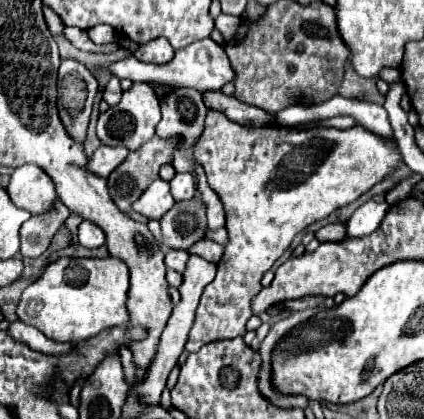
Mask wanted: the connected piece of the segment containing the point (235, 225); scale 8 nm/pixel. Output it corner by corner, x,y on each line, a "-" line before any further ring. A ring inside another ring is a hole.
208,110
206,130
202,134
202,140
198,140
198,144
194,146
194,156
198,156
198,162
206,172
208,186
218,194
220,202
224,204
228,244
224,246
224,254
218,262
216,278
204,288
204,294
196,308
196,318
184,344
184,350
188,354
198,352
204,344
214,340
244,336
246,322
254,314
252,298
262,290
260,280
288,250
292,238
306,226
330,216
334,210
360,198
398,164
402,164
402,156
394,140
372,134
362,126
354,126
348,130
296,130
276,124
268,124
262,128
244,128
232,122
226,114
214,110

